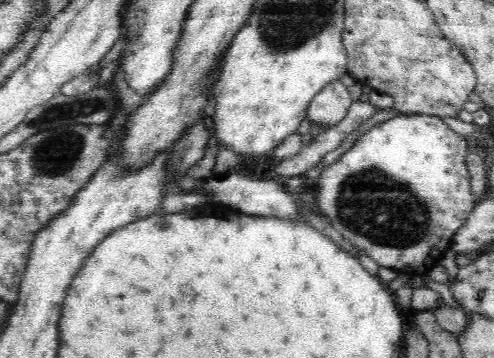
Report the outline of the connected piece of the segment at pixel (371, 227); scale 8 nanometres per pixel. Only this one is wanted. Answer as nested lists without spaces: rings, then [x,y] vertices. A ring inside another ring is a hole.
[[[394,116],[366,131],[338,161],[326,167],[317,178],[318,200],[312,200],[312,206],[320,206],[320,214],[381,267],[394,268],[408,276],[424,276],[440,265],[444,254],[451,249],[453,236],[478,201],[470,186],[466,156],[468,143],[441,117]]]

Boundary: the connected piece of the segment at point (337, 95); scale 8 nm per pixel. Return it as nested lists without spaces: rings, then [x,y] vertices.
[[[337,79],[315,94],[312,102],[308,104],[306,117],[312,124],[324,126],[321,130],[326,130],[346,116],[352,102],[348,88]]]

